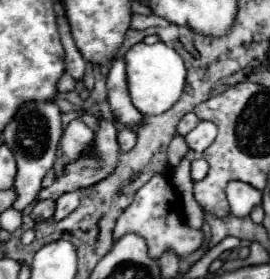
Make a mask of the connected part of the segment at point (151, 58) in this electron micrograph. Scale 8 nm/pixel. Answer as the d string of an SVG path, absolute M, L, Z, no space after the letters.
M139 42L129 48L129 52L125 54L125 60L127 60L129 94L131 94L133 106L141 114L147 114L147 116L163 114L179 100L185 86L185 64L173 48L165 46L163 42L155 42L155 44Z

